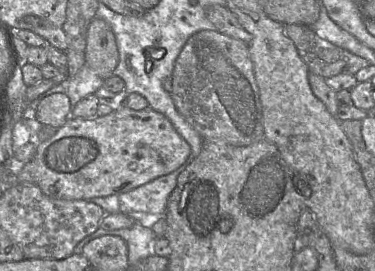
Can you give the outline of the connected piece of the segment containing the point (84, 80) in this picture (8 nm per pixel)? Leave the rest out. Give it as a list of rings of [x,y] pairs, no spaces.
[[[84,64],[81,70],[74,76],[60,84],[55,85],[27,105],[26,115],[35,117],[35,110],[40,101],[54,93],[66,94],[72,107],[88,95],[94,94],[103,87],[104,80],[98,76],[89,66]]]

